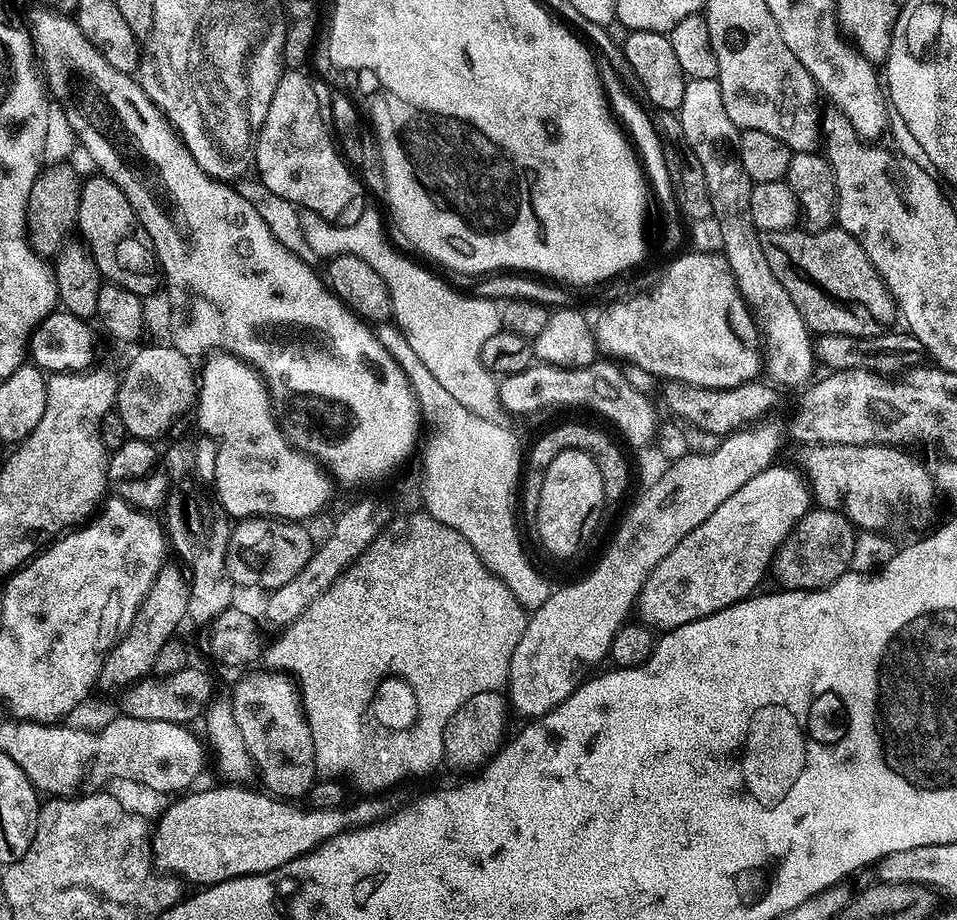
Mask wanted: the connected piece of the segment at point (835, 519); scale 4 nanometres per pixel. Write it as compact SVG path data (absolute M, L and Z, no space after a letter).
M815 507L796 524L791 536L776 552L774 576L781 580L783 587L798 592L815 592L828 588L851 569L854 546L858 535L851 524L839 511Z

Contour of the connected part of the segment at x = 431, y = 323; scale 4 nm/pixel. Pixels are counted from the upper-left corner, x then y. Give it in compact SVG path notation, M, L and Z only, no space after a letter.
M372 208L366 209L353 224L324 220L313 212L301 211L299 215L304 240L318 255L331 258L354 254L378 270L392 303L391 319L403 332L406 342L410 342L410 350L422 358L422 366L426 366L446 389L446 394L466 406L466 410L478 414L478 418L496 420L502 412L498 380L482 366L482 346L486 346L486 338L501 331L497 301L465 294L455 287L447 288L434 273L407 260L388 241L384 220Z

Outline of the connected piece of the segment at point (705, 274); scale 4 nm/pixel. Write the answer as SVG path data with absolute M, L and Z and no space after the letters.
M686 252L673 259L677 260L661 274L660 284L654 285L649 292L616 300L600 317L595 317L596 347L605 357L642 366L642 370L661 381L681 380L699 388L733 388L748 384L762 372L761 349L759 352L752 345L753 313L736 287L736 278L720 252Z

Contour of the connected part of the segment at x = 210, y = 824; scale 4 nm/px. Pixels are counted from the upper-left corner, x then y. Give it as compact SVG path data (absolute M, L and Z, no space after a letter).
M208 788L205 792L196 791L189 791L173 799L176 801L161 814L160 821L154 824L150 832L153 865L161 873L196 884L192 886L220 884L239 876L257 876L269 872L294 858L305 856L307 852L312 852L336 836L379 824L386 816L380 798L364 798L368 800L338 808L299 808L299 803L277 798L264 790L255 792L252 788Z

